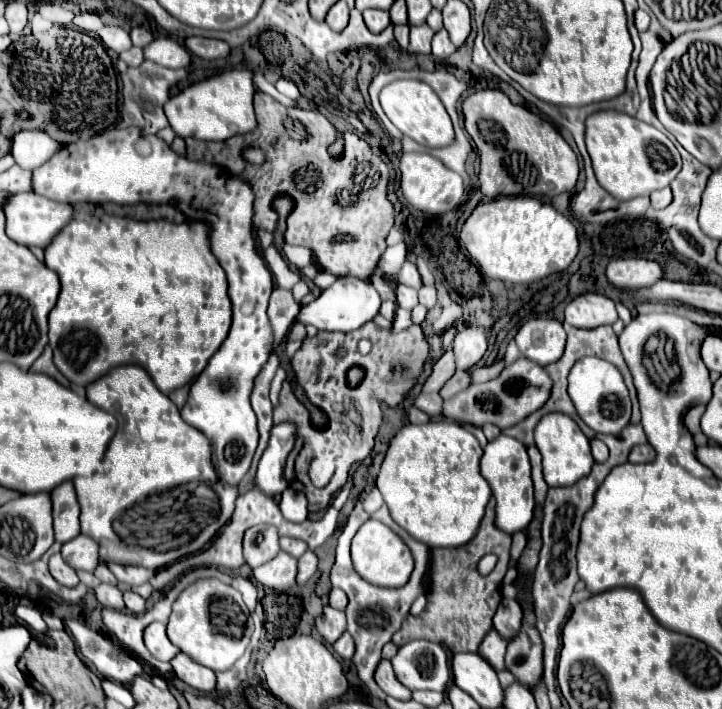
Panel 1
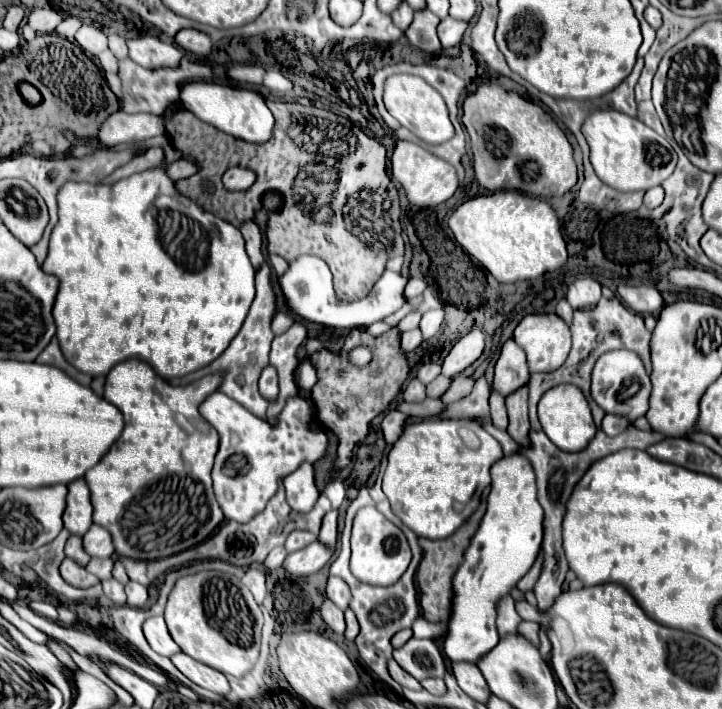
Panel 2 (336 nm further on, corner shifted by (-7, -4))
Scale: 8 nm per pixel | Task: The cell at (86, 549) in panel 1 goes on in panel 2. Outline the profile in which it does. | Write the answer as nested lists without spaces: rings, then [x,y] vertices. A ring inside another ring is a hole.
[[[92,524],[90,530],[84,534],[84,550],[90,556],[110,558],[114,554],[114,544],[112,544],[110,532],[98,524]]]

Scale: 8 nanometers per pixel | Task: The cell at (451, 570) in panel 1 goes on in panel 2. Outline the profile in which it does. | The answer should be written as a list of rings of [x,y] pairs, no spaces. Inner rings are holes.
[[[482,498],[480,506],[474,510],[474,514],[446,540],[430,540],[430,546],[434,546],[434,554],[424,554],[420,566],[418,566],[418,586],[420,586],[420,606],[422,606],[422,616],[428,620],[428,622],[434,622],[434,624],[440,624],[440,622],[446,622],[448,616],[450,616],[450,604],[452,604],[452,576],[458,568],[458,564],[462,562],[462,556],[464,556],[464,550],[466,546],[470,544],[476,528],[478,528],[478,522],[482,518],[482,514],[486,512],[486,500]]]

